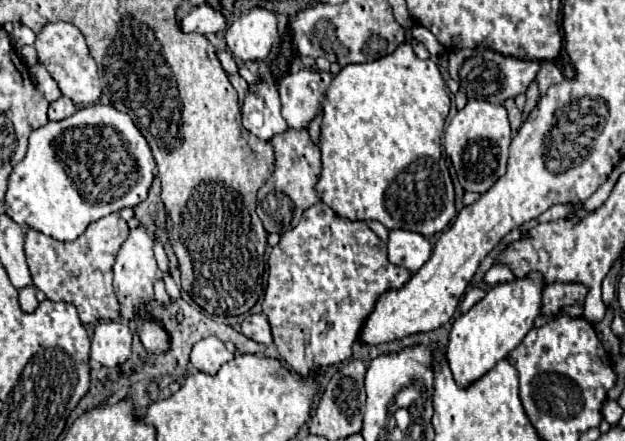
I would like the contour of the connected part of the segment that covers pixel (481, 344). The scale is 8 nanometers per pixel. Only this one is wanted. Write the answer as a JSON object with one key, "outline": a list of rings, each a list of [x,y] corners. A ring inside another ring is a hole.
{"outline":[[[530,273],[524,279],[494,285],[482,301],[478,301],[468,313],[460,315],[448,337],[446,361],[460,387],[468,387],[488,373],[500,359],[504,359],[514,347],[518,347],[524,335],[532,329],[534,319],[540,315],[544,277]]]}

